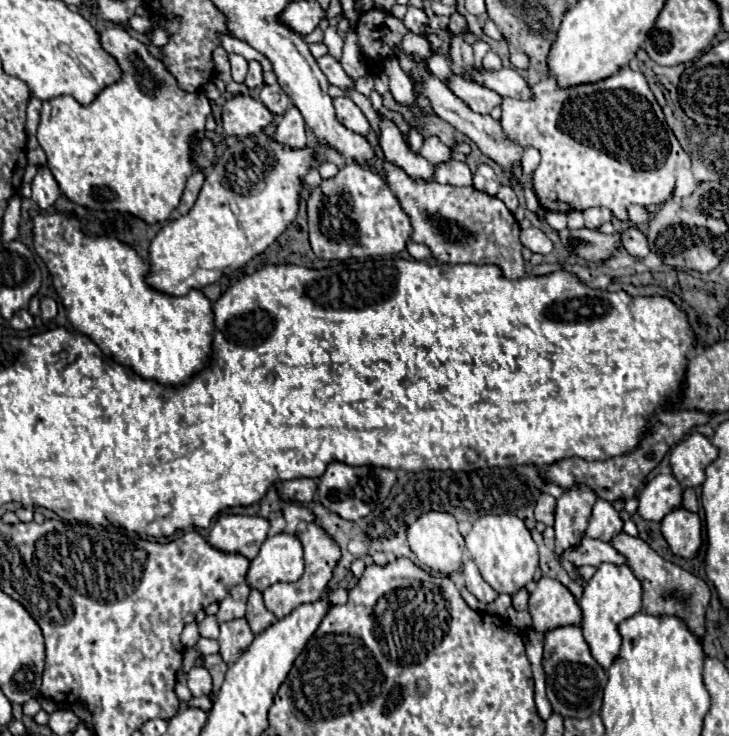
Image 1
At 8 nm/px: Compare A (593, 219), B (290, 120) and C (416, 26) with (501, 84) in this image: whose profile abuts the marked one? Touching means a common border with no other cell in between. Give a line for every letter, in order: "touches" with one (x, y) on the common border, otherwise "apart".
A: apart
B: apart
C: apart

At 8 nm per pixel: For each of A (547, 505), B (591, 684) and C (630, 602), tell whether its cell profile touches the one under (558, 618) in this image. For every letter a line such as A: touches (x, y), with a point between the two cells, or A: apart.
A: apart
B: touches (560, 627)
C: touches (581, 612)

